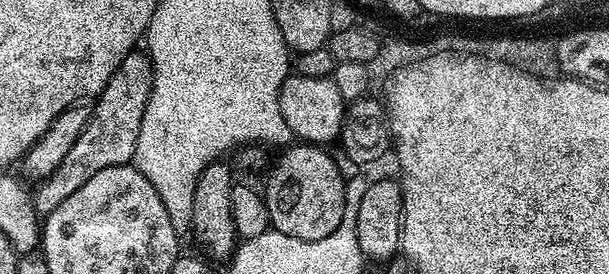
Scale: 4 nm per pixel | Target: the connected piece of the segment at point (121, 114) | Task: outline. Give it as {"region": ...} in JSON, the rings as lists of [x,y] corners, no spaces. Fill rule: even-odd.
{"region":[[[134,50],[115,68],[110,82],[95,99],[93,103],[95,106],[92,106],[87,126],[74,145],[70,146],[69,153],[62,158],[58,170],[54,174],[45,176],[33,187],[33,204],[40,215],[47,216],[52,213],[99,170],[131,163],[138,142],[142,116],[145,114],[146,102],[151,92],[152,61],[145,53]]]}

